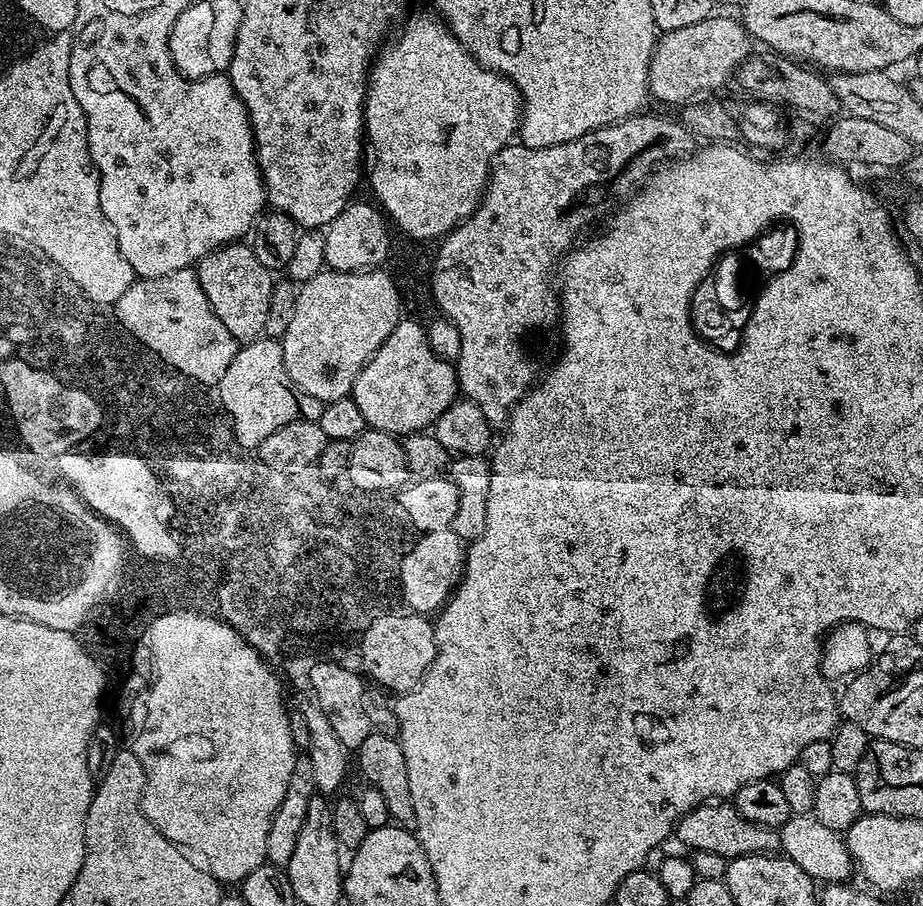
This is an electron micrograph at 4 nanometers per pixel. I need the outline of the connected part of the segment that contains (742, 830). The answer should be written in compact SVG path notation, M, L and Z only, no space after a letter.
M705 802L690 810L676 823L675 839L680 839L688 850L733 856L766 856L779 853L782 838L779 831L758 826L742 816L732 802Z

